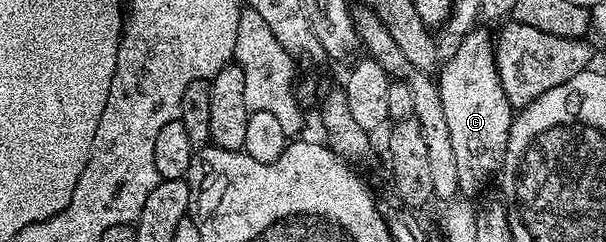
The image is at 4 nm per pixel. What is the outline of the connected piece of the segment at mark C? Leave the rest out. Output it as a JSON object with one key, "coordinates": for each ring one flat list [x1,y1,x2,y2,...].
{"coordinates":[[474,29,468,35,460,36,461,44,454,49,445,68,443,63,439,78,443,114,447,117,455,165,459,169,459,192,465,197,479,194,488,185,489,178,500,172,515,114,497,72,494,40,481,30,485,29]]}

